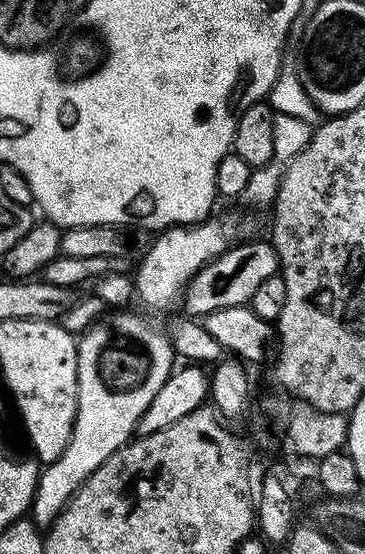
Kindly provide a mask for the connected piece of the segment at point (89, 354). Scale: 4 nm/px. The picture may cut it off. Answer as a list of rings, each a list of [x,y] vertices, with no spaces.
[[[121,308],[100,317],[77,344],[77,415],[67,448],[59,460],[48,463],[40,471],[37,491],[33,497],[31,517],[38,527],[48,528],[61,515],[61,509],[73,499],[73,493],[89,479],[91,472],[99,468],[111,455],[134,437],[143,412],[155,400],[159,388],[169,379],[175,369],[175,353],[164,329],[156,330],[141,314],[132,314],[132,309]]]

